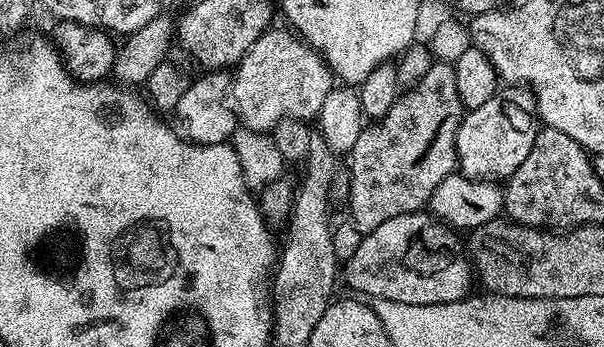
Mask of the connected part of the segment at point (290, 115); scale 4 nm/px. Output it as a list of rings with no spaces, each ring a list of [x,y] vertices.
[[[271,27],[258,37],[257,41],[251,45],[236,64],[232,76],[231,97],[244,126],[253,131],[267,133],[274,130],[276,124],[283,119],[309,121],[316,118],[324,100],[334,86],[334,72],[315,48],[308,46],[288,28],[276,29],[276,27]]]

